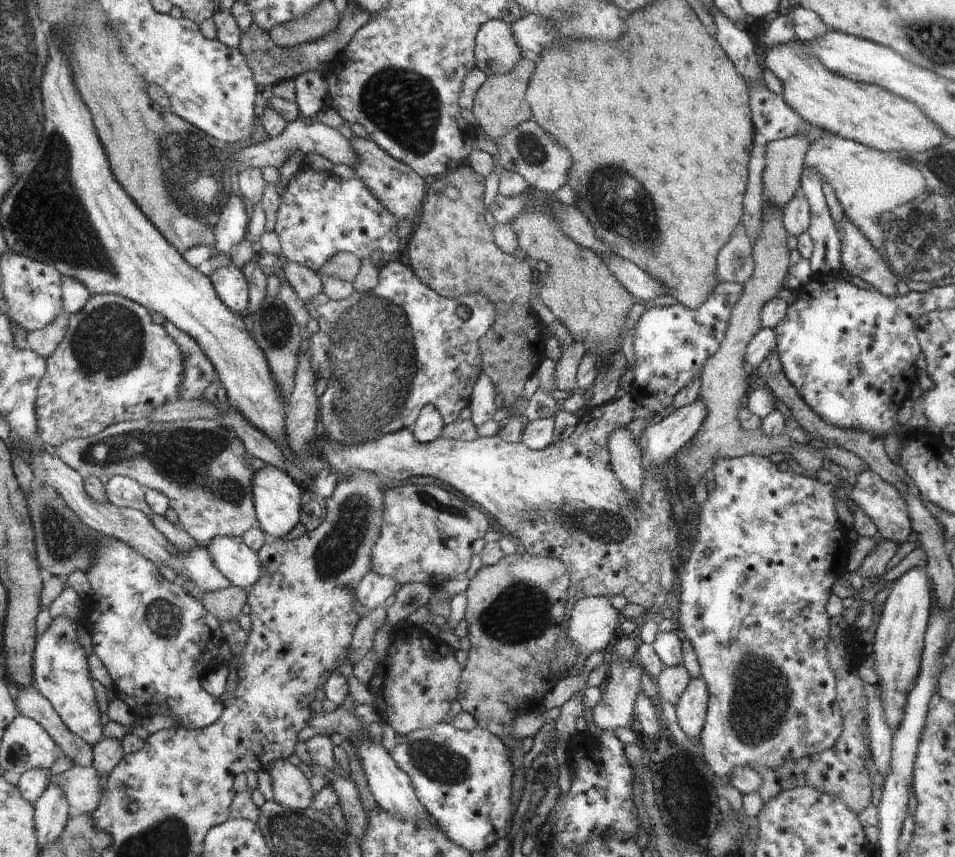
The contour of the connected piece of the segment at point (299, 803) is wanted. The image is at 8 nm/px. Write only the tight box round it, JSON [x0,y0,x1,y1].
[269,759,313,812]

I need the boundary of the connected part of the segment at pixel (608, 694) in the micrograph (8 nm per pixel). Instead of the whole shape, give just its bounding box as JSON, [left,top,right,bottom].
[593,651,640,731]

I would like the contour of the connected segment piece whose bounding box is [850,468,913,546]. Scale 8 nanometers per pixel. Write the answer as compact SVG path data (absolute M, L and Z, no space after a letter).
M866 468L855 475L856 483L850 486L854 506L858 506L872 520L872 524L877 528L881 538L895 542L899 546L908 542L908 536L912 534L913 530L902 494L870 468Z

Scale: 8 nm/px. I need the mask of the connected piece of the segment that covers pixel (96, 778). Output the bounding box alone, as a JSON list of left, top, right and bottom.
[51,764,104,815]

